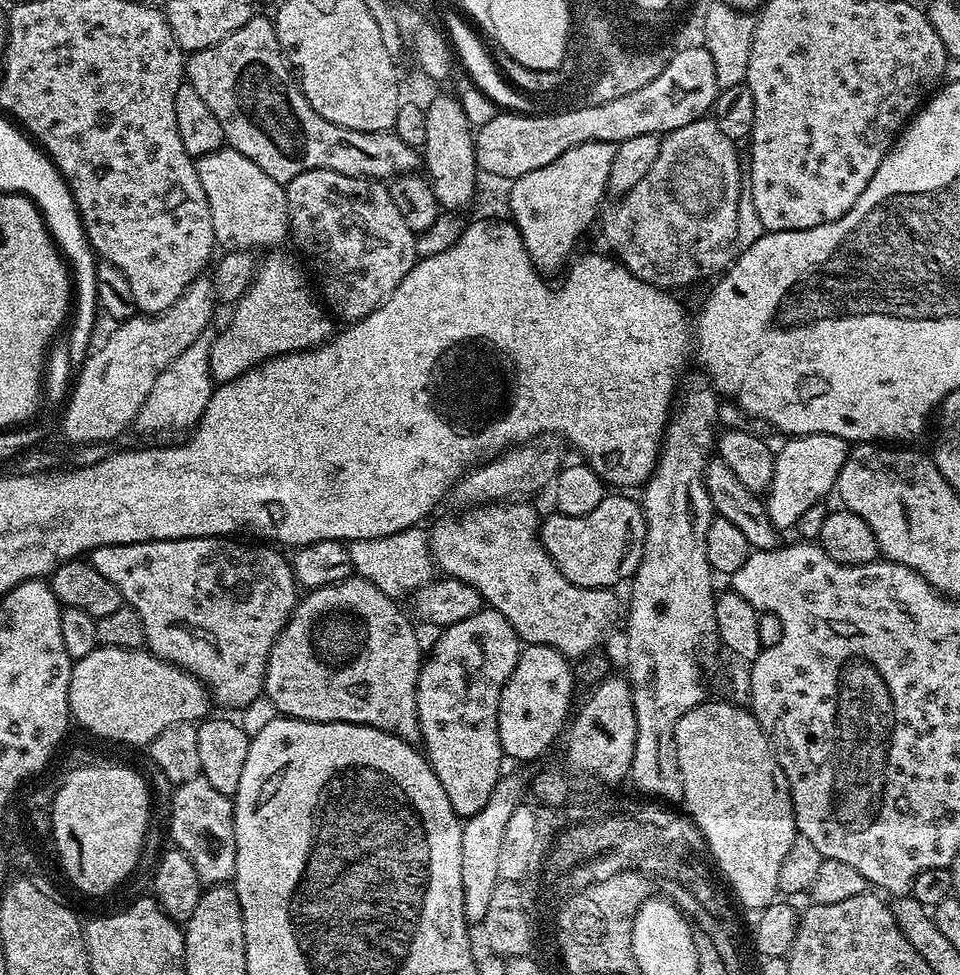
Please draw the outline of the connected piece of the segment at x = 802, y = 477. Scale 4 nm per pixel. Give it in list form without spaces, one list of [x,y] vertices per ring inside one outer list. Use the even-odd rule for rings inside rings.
[[[834,434],[793,436],[785,441],[775,453],[774,474],[766,493],[768,521],[777,530],[795,529],[802,513],[810,510],[810,506],[821,503],[824,495],[835,489],[836,479],[850,451],[849,441]]]

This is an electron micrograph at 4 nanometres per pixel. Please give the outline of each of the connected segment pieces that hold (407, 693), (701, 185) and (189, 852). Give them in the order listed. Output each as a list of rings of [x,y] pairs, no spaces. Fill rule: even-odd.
[[[349,578],[331,584],[325,588],[311,589],[307,594],[301,595],[296,602],[296,609],[292,611],[292,617],[286,622],[286,626],[278,634],[274,646],[270,650],[270,658],[266,662],[266,674],[264,675],[263,695],[277,708],[279,715],[293,720],[313,720],[319,724],[364,724],[368,728],[377,728],[383,732],[389,732],[399,740],[405,740],[413,746],[421,743],[420,723],[418,722],[418,702],[416,701],[416,687],[422,667],[422,655],[420,656],[420,640],[408,621],[408,616],[399,608],[393,597],[383,592],[378,585],[361,578]]]
[[[711,118],[695,120],[690,126],[667,133],[660,141],[658,158],[654,158],[650,170],[646,170],[642,182],[619,197],[617,204],[620,205],[613,212],[603,213],[604,236],[613,248],[615,259],[639,280],[665,290],[684,288],[703,276],[723,273],[734,259],[732,248],[736,244],[738,204],[742,197],[742,160],[740,164],[736,148],[734,141],[718,130]]]
[[[195,776],[184,784],[175,785],[172,796],[172,817],[168,828],[177,849],[194,862],[198,878],[205,885],[222,884],[233,879],[236,871],[236,813],[229,797],[218,794],[203,776]]]

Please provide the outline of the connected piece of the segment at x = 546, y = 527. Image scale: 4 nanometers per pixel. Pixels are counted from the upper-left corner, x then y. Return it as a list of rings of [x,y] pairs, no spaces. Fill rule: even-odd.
[[[616,494],[620,496],[605,495],[594,510],[590,510],[588,516],[561,516],[559,514],[545,515],[540,525],[540,542],[544,549],[550,554],[554,566],[563,576],[571,582],[583,588],[606,588],[615,589],[615,584],[627,581],[636,575],[636,568],[640,564],[640,559],[644,553],[644,543],[646,542],[646,530],[648,523],[644,517],[644,509],[639,503],[631,500],[631,495]]]

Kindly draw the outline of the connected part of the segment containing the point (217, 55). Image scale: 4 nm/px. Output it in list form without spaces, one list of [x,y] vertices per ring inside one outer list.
[[[253,14],[246,26],[234,30],[234,34],[222,38],[222,42],[191,53],[186,60],[186,80],[194,86],[194,90],[198,90],[202,102],[210,106],[214,118],[218,118],[227,147],[246,154],[250,162],[262,166],[262,170],[266,170],[266,174],[279,184],[287,185],[289,180],[298,178],[298,174],[306,174],[310,170],[334,170],[347,176],[391,182],[395,176],[405,176],[421,167],[421,153],[402,142],[395,131],[363,132],[326,122],[326,118],[322,118],[322,114],[318,114],[318,110],[314,110],[305,98],[280,47],[275,23],[269,17],[267,20],[260,14]]]

